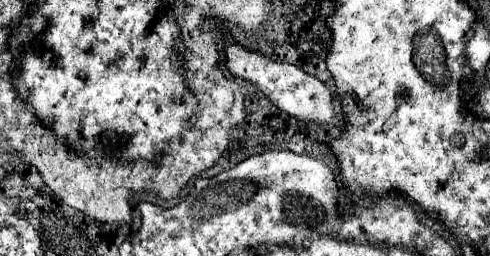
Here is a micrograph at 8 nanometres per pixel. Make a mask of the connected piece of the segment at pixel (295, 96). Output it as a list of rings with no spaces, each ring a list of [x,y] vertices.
[[[226,38],[226,68],[232,76],[244,78],[258,86],[266,98],[270,98],[272,104],[276,104],[280,110],[288,112],[290,116],[300,118],[302,122],[316,122],[316,124],[336,124],[336,112],[334,112],[334,100],[330,90],[314,76],[302,72],[300,68],[284,62],[276,62],[262,52],[252,52],[236,42],[232,38]]]

